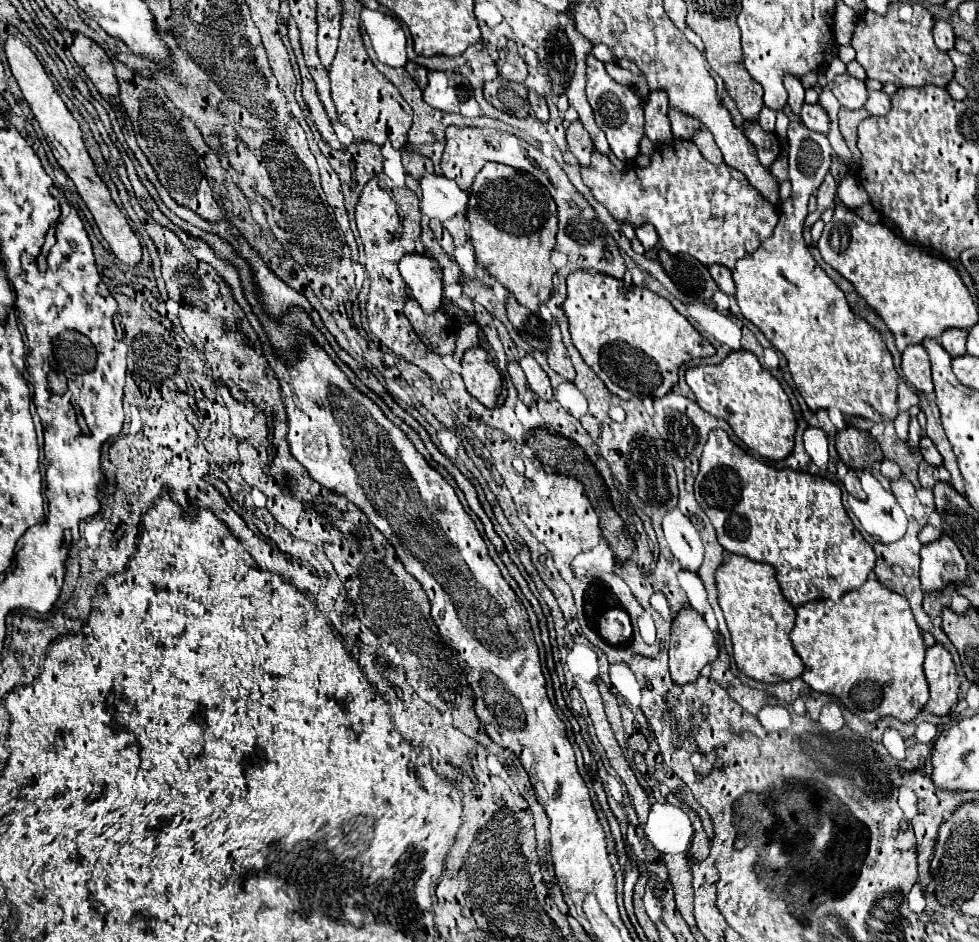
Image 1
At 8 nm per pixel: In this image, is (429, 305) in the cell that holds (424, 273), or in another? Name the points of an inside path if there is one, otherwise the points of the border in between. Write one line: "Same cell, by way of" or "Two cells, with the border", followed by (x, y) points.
Same cell, by way of (426, 289)

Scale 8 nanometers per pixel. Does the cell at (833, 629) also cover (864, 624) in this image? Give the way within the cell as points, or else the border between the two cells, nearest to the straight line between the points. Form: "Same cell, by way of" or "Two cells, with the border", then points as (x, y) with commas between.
Same cell, by way of (849, 639)

